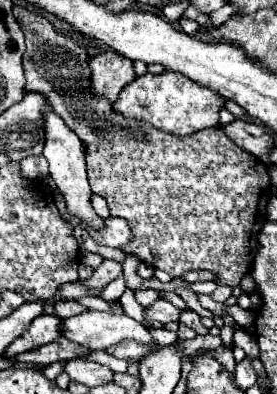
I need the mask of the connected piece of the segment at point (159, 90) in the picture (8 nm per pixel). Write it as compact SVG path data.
M165 70L155 76L153 74L137 76L133 82L129 82L121 90L117 102L113 104L113 110L121 114L123 118L135 118L135 120L147 122L161 132L185 136L203 128L217 126L219 110L223 108L223 104L225 100L213 90L207 90L205 86L191 82L189 78L183 78L181 74L171 74L171 70Z

